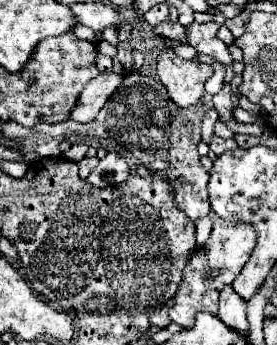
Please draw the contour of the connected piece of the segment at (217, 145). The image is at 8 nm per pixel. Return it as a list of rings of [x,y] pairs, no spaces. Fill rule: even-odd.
[[[213,136],[209,148],[211,148],[211,152],[215,152],[217,156],[221,156],[225,150],[235,150],[235,148],[237,148],[237,142],[235,142],[233,138],[231,138],[231,140],[223,140],[223,138],[219,138],[219,136]]]

